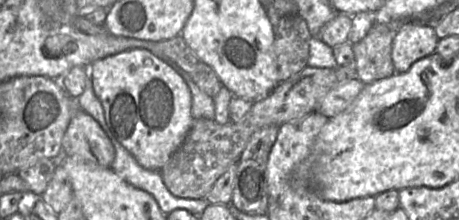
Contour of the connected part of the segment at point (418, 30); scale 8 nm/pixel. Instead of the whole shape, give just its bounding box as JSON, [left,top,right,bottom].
[391,22,438,72]

